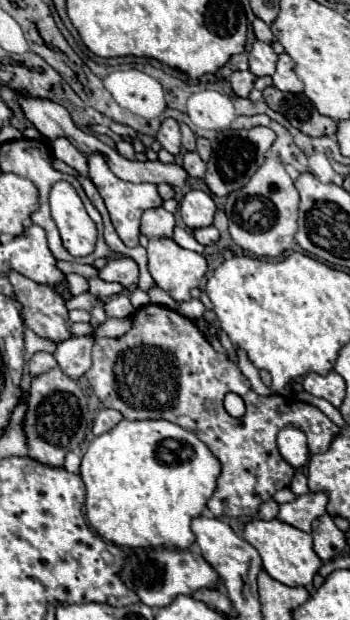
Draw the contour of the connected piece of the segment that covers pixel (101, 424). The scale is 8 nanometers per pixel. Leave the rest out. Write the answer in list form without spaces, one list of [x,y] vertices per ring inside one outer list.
[[[101,409],[93,421],[93,433],[95,435],[103,435],[105,431],[109,431],[113,425],[117,425],[123,419],[123,415],[115,409]]]

